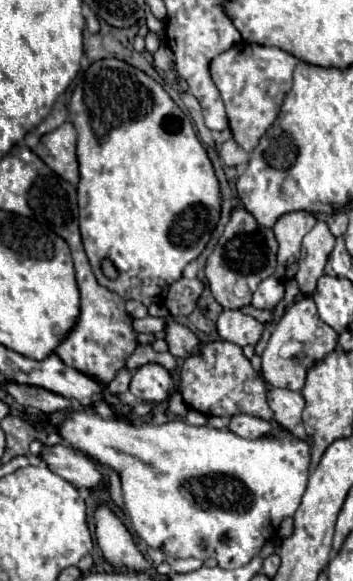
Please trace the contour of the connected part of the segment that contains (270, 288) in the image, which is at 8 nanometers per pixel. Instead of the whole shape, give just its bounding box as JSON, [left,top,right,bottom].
[251,276,283,310]

